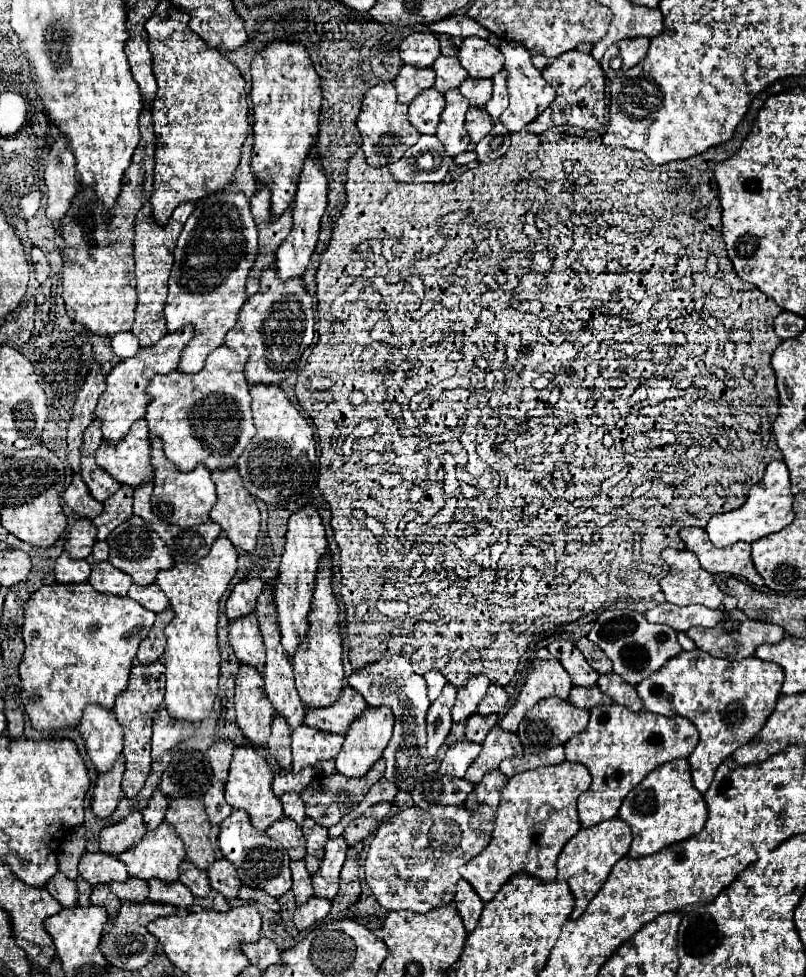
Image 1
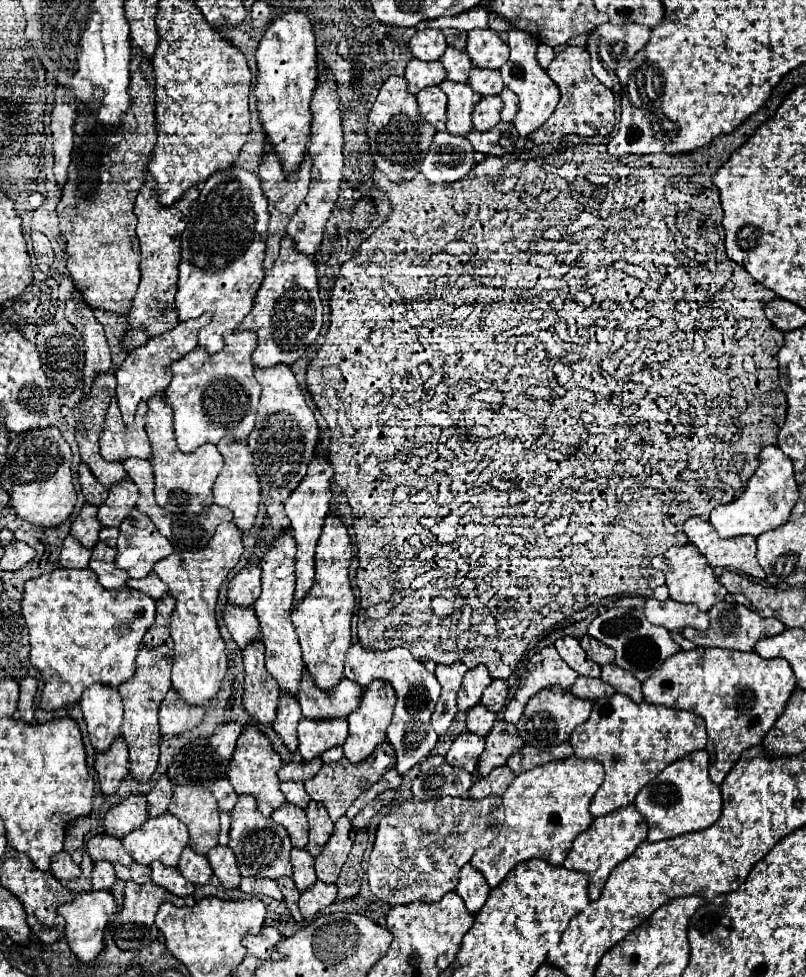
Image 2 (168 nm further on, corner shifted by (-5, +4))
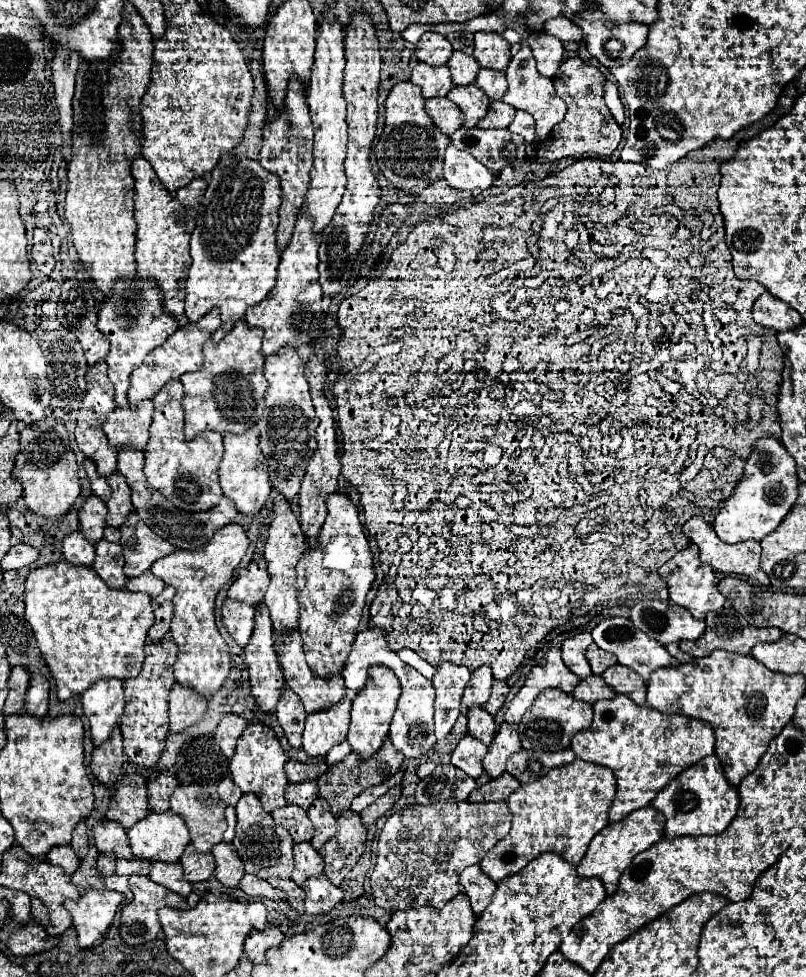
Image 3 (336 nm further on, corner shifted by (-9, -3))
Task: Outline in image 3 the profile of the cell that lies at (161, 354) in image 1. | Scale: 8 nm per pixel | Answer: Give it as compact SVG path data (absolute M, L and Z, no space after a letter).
M210 311L200 319L200 323L188 323L186 327L180 327L174 335L170 335L160 347L148 353L148 359L140 367L132 371L130 377L130 391L128 391L128 405L136 409L136 405L144 399L152 399L168 381L180 379L182 373L198 371L202 367L202 345L212 337L212 331L216 331L222 325L220 311Z

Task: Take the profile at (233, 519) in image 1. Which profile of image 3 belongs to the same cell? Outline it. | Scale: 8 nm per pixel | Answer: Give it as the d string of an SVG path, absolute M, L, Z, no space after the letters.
M248 429L244 435L224 435L224 455L218 473L224 497L234 501L238 513L256 517L272 489L268 485L268 463L258 447L258 435L254 429Z

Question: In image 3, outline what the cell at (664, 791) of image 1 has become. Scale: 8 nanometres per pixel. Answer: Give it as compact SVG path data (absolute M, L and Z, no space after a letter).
M716 755L704 757L700 763L684 769L664 791L660 791L652 807L658 809L664 817L664 835L676 837L676 835L718 835L722 833L728 823L734 819L738 811L738 791L734 785L730 785L724 777L722 765Z

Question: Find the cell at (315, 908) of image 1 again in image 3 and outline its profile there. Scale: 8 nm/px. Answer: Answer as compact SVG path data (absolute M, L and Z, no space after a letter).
M326 875L306 879L302 889L306 893L304 909L308 915L324 915L342 901L342 889L332 885Z

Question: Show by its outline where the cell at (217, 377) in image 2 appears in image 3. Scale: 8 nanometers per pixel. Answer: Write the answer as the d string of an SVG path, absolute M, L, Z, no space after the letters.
M236 323L224 339L214 345L212 341L204 343L204 363L196 373L184 373L180 383L184 385L184 435L192 441L202 431L234 433L242 435L256 425L258 417L264 413L264 393L266 379L262 375L264 357L260 353L262 331L258 327L246 327L246 323Z

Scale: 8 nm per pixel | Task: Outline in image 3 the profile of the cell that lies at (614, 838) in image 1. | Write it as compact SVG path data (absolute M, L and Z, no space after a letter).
M644 807L638 811L632 811L618 823L608 823L592 841L582 857L580 865L576 867L580 877L598 877L604 883L606 895L612 895L618 887L618 879L622 871L632 863L632 859L642 853L644 849L652 847L662 839L662 829L664 829L664 817L654 809L654 807Z

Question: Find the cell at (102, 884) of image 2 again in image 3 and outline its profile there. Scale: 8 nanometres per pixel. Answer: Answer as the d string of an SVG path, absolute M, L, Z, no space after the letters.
M100 855L98 857L98 875L100 877L114 875L114 865L116 865L116 857L114 855Z

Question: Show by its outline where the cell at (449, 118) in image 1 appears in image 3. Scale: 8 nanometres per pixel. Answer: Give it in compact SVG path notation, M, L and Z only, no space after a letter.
M474 83L466 87L454 87L448 93L448 99L452 99L464 113L464 127L476 127L476 123L486 115L490 99L484 91L480 91Z

